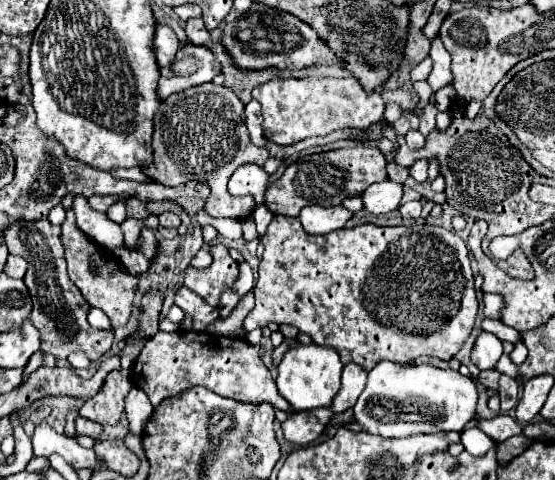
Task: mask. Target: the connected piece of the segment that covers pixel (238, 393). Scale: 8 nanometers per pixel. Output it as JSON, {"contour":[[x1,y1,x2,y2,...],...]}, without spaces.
{"contour":[[177,330,173,334,157,332,151,340,147,340,133,364,133,382,147,392,153,406,159,406,165,398,179,396,193,386,205,386,225,398,235,398,249,404,269,402,283,412,293,412,293,408,277,392,269,370,261,362,259,346,251,346,243,338,231,340,225,336,211,336,209,332,187,330]]}

